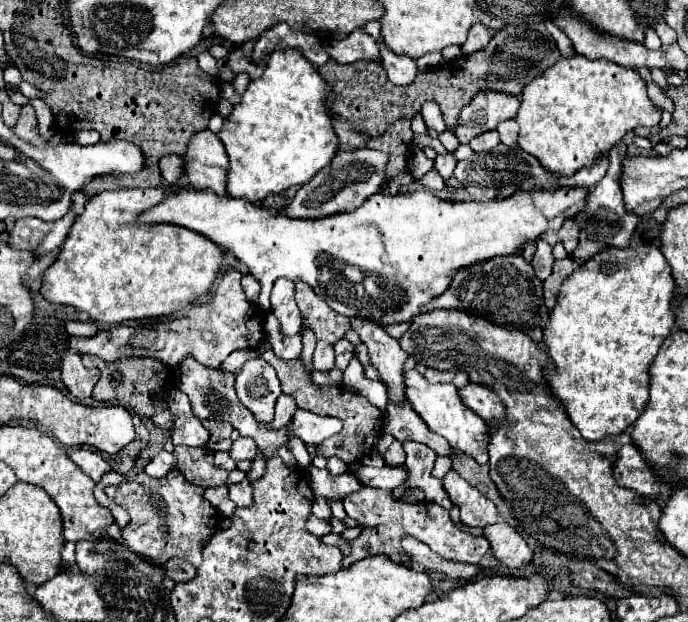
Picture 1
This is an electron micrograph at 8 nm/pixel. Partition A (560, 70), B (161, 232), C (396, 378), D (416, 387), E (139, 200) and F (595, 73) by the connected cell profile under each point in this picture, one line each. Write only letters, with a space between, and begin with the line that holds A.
A F
B E
C
D

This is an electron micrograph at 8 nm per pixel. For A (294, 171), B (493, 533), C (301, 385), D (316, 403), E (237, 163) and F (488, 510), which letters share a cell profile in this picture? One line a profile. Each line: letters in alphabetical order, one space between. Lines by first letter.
A E
B
C D
F

